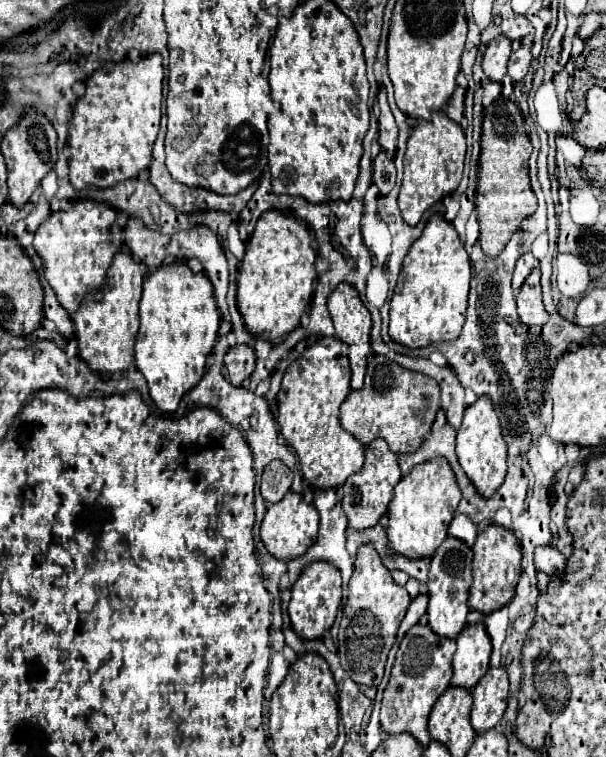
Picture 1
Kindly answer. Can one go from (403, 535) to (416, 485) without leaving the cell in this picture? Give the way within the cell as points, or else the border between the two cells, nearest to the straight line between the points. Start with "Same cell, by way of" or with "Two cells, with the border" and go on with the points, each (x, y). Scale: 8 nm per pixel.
Same cell, by way of (410, 508)

